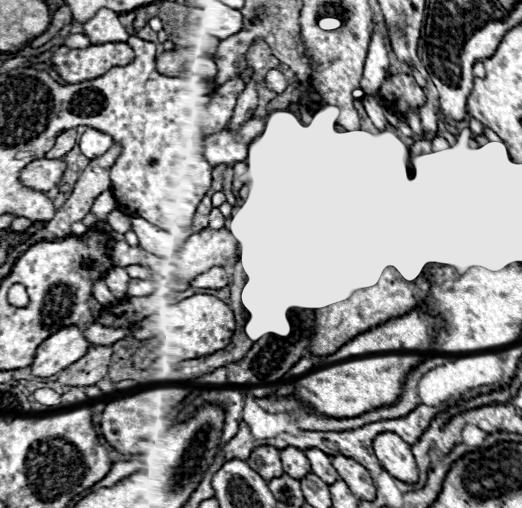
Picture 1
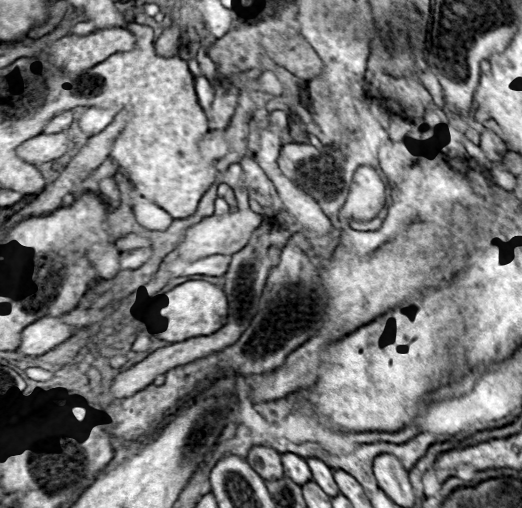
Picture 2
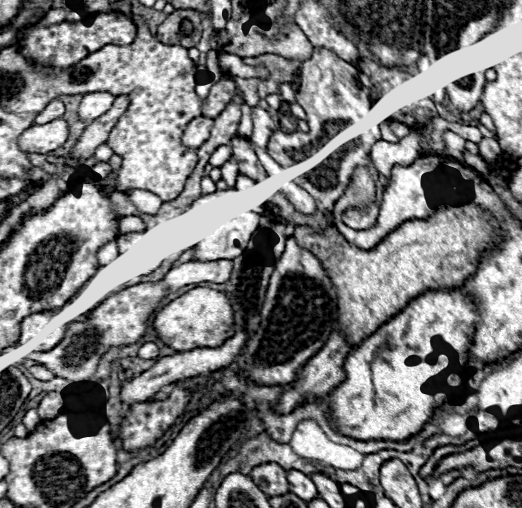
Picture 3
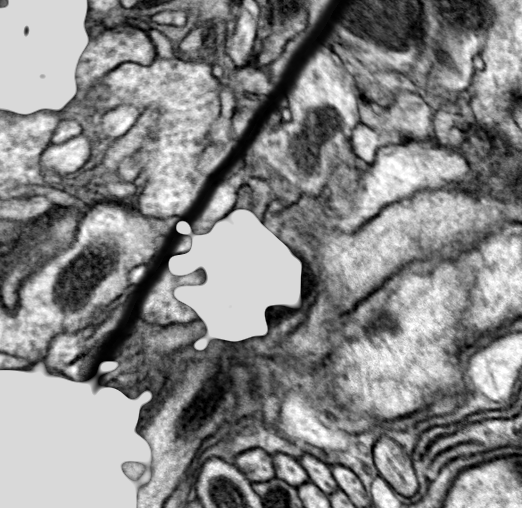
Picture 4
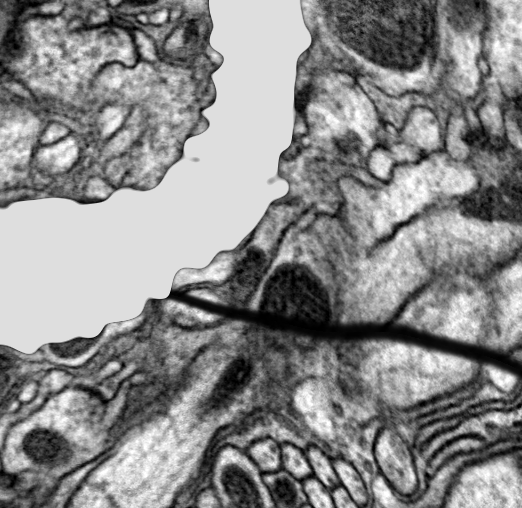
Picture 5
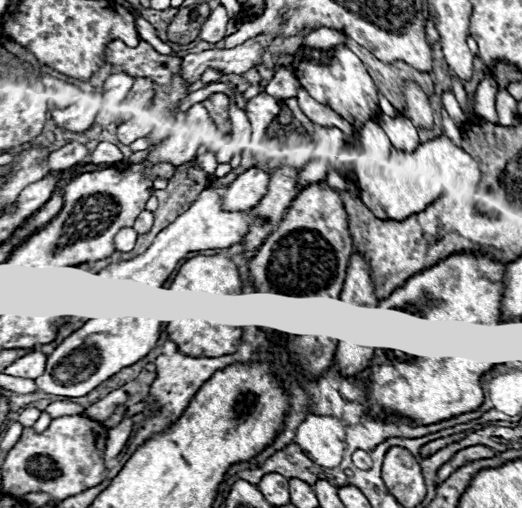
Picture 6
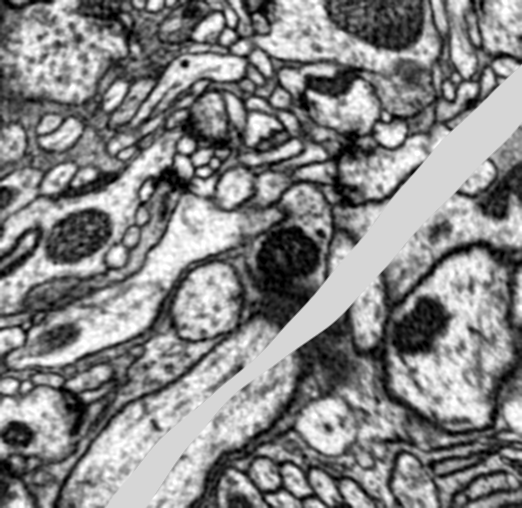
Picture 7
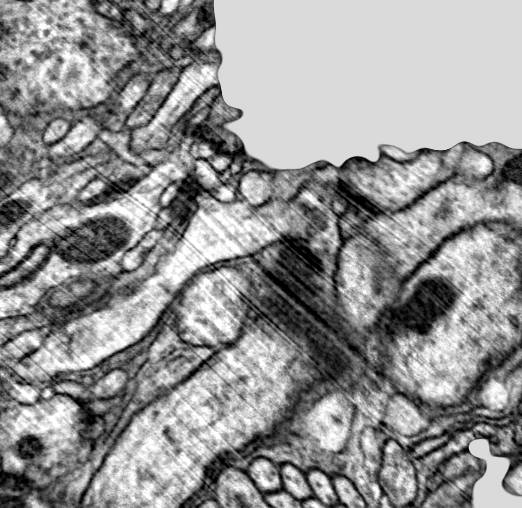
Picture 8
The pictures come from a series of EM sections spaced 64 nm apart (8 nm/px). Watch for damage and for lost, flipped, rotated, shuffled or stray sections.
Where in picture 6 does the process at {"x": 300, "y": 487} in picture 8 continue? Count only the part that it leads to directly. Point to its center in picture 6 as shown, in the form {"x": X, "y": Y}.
{"x": 303, "y": 496}

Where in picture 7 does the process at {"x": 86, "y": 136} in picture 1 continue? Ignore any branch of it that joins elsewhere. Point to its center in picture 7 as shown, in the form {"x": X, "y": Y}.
{"x": 118, "y": 92}

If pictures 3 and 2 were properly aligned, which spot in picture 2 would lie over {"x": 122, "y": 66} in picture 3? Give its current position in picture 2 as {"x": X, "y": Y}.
{"x": 126, "y": 77}

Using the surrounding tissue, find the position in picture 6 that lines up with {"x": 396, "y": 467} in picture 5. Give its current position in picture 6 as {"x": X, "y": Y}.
{"x": 404, "y": 483}

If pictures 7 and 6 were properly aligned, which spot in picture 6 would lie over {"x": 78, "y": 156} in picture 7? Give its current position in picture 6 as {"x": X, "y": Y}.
{"x": 94, "y": 134}

